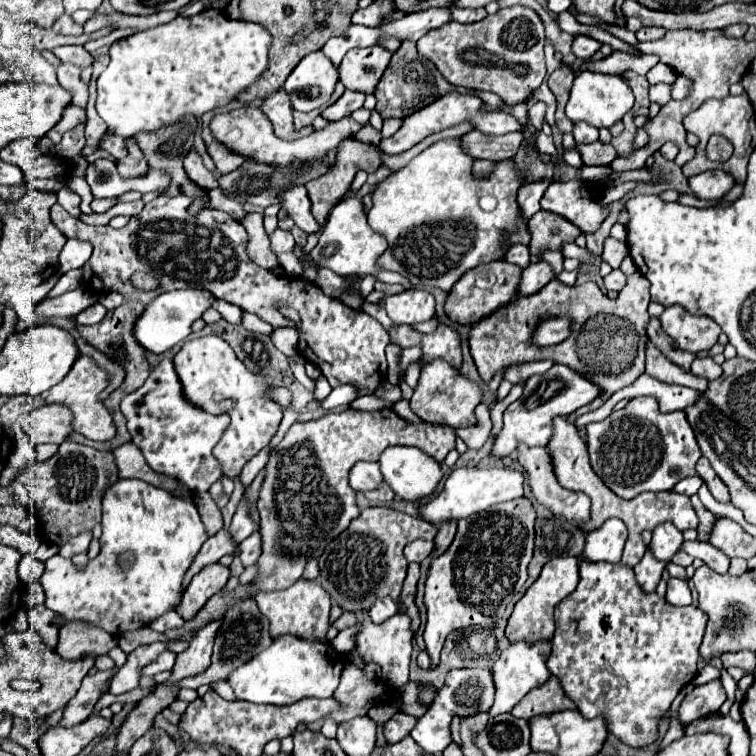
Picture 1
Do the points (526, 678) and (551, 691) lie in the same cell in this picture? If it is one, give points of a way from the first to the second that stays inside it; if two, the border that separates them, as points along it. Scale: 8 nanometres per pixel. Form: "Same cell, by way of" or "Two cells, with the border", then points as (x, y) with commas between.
Two cells, with the border (511, 712), (527, 693), (544, 685), (549, 680), (549, 677), (552, 676)

